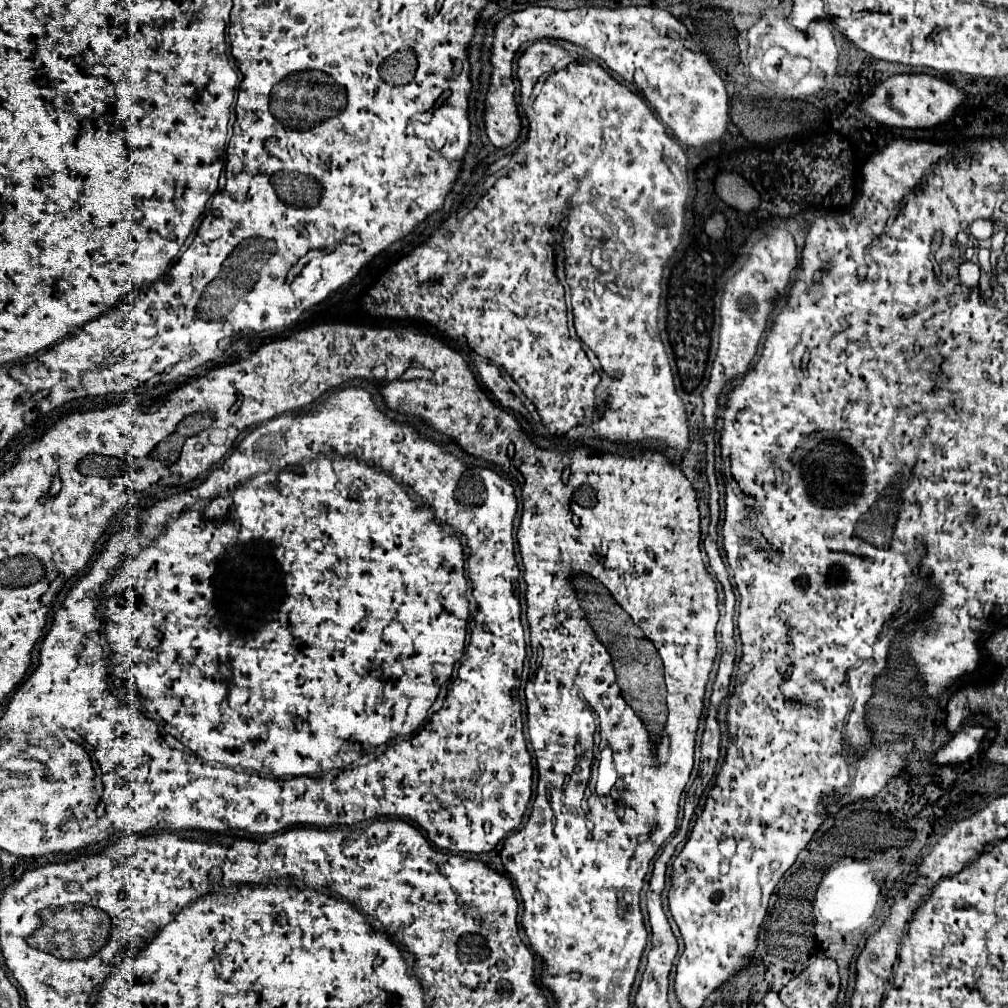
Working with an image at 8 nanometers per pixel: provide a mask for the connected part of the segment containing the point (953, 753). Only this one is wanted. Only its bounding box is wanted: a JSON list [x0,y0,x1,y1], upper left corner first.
[936,727,984,765]

